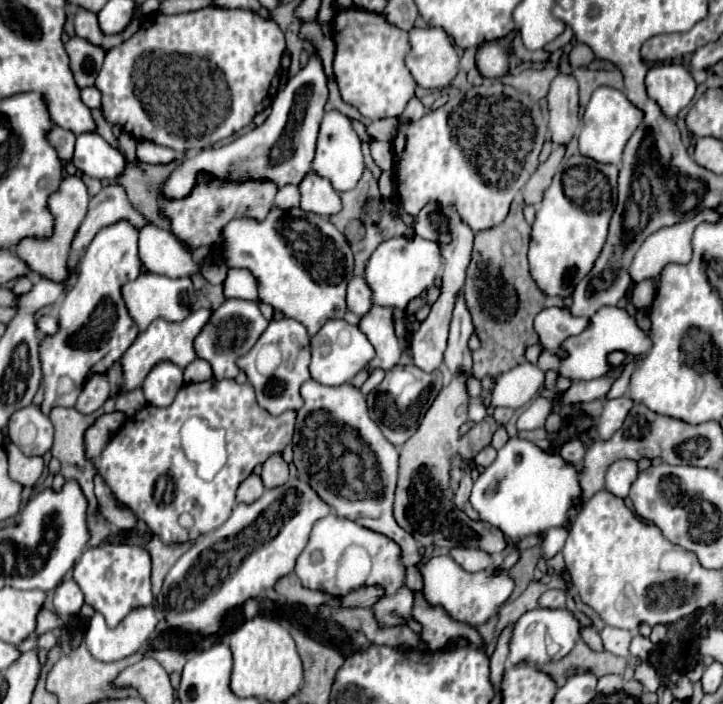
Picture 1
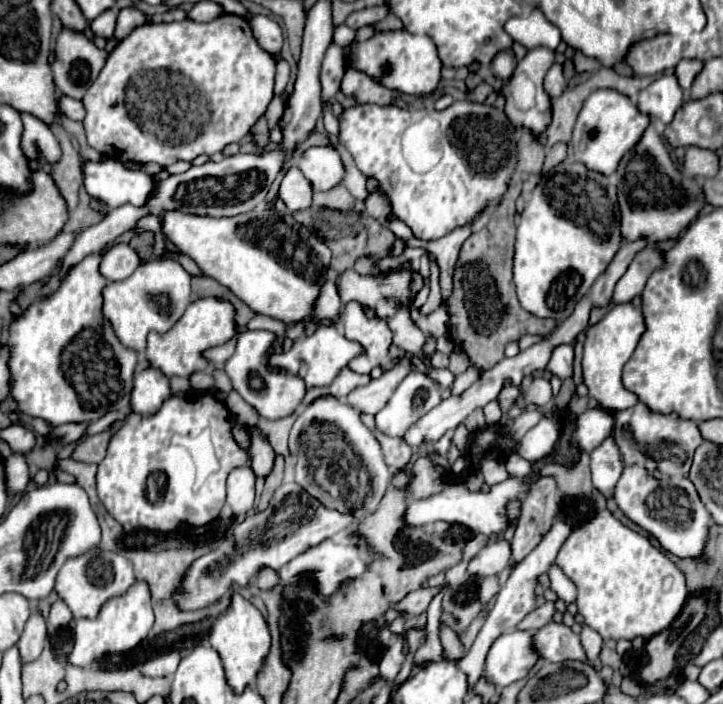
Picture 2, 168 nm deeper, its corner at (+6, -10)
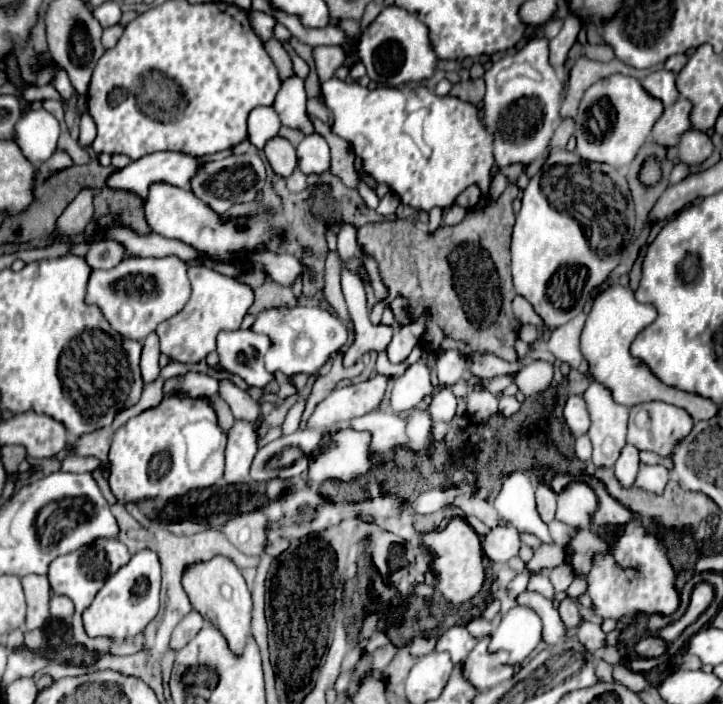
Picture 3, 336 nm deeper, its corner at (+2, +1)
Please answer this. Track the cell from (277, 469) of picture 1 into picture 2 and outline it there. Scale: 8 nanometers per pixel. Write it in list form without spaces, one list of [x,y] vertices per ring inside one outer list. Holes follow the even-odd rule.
[[[250,431],[250,435],[252,435],[252,445],[250,445],[252,459],[250,459],[250,467],[252,467],[256,477],[266,479],[272,473],[272,469],[274,469],[274,459],[276,459],[274,449],[256,431]]]

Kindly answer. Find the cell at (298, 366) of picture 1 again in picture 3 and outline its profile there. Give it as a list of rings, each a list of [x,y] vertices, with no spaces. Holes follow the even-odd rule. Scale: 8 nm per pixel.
[[[234,330],[234,332],[220,332],[218,334],[218,356],[220,364],[228,370],[238,374],[250,386],[266,386],[274,380],[264,368],[262,362],[254,360],[254,350],[266,350],[266,336],[256,334],[250,330]]]

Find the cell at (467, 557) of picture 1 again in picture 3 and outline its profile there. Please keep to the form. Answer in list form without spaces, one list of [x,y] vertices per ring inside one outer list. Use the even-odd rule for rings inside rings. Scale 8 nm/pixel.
[[[500,524],[482,540],[482,550],[492,562],[508,562],[520,550],[520,532],[510,524]]]

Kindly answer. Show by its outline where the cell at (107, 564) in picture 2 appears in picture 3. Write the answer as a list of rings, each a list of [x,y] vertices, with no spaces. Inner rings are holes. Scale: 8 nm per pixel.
[[[96,540],[92,546],[90,544],[82,546],[76,552],[58,556],[50,562],[50,568],[48,568],[50,588],[54,594],[68,596],[74,602],[76,610],[82,612],[92,604],[96,592],[102,588],[108,574],[114,574],[122,564],[126,564],[126,560],[130,560],[130,556],[132,554],[128,552],[128,548],[118,540]]]

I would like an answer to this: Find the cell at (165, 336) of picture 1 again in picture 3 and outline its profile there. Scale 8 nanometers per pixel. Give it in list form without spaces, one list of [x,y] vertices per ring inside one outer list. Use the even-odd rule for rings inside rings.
[[[188,266],[188,278],[192,284],[190,300],[170,320],[158,324],[156,334],[160,336],[160,352],[174,362],[196,364],[216,350],[216,336],[222,330],[238,330],[242,318],[254,302],[254,292],[248,284],[238,282],[234,276],[220,274],[208,266]]]

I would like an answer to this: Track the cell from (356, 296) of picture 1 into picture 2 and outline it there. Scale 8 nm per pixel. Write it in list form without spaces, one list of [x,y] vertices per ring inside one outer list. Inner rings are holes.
[[[330,279],[322,285],[322,295],[318,299],[318,303],[314,305],[314,315],[318,319],[330,319],[334,323],[342,321],[342,299],[340,299],[340,291],[338,285]]]

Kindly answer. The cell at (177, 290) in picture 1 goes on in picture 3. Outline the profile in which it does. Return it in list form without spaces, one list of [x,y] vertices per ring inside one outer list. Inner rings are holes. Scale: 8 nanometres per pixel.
[[[176,256],[166,260],[138,260],[124,258],[110,270],[92,270],[86,286],[86,304],[96,304],[106,316],[110,326],[130,340],[144,340],[162,320],[178,314],[190,298],[190,282],[186,276],[188,266]]]

